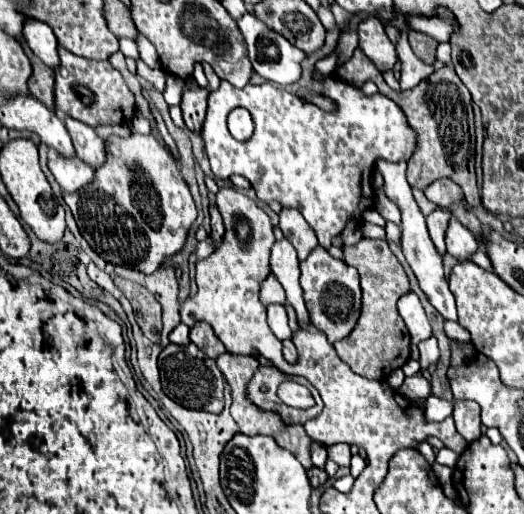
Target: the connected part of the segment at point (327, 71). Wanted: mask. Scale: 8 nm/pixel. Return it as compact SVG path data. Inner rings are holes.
M332 52L330 56L326 56L326 58L322 58L322 60L316 62L316 70L322 76L330 76L336 70L336 64L338 64L338 52Z

